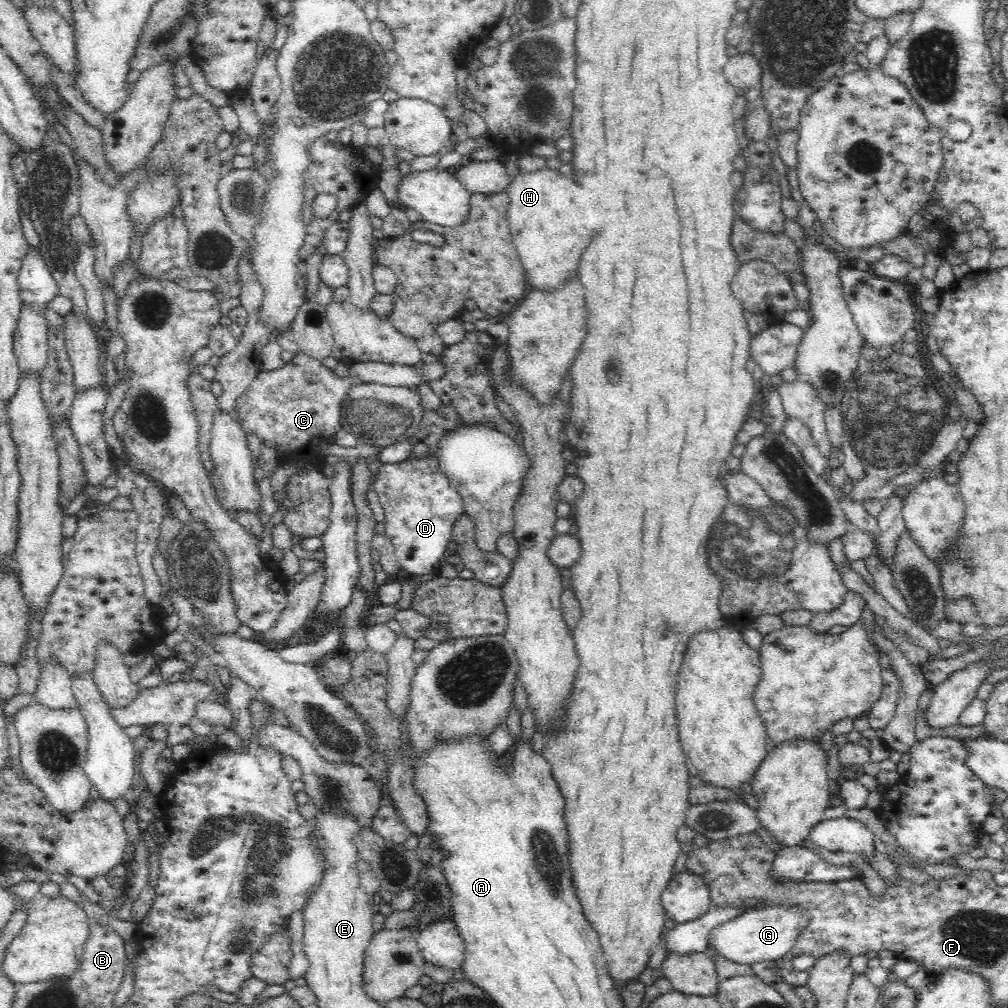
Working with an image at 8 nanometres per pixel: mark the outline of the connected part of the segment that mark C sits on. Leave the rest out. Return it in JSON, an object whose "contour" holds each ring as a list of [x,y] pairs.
{"contour":[[[300,351],[294,353],[291,360],[282,367],[273,370],[261,370],[258,378],[250,384],[248,390],[235,400],[234,415],[246,434],[256,434],[264,447],[274,448],[279,463],[286,463],[296,468],[294,478],[288,478],[286,491],[288,499],[296,501],[298,506],[284,516],[284,523],[291,533],[296,536],[320,536],[326,530],[331,515],[330,478],[322,473],[325,466],[324,455],[320,450],[326,445],[334,443],[336,433],[340,430],[340,408],[347,396],[348,388],[358,383],[355,378],[337,377],[328,367],[322,365],[321,360],[312,358]]]}

